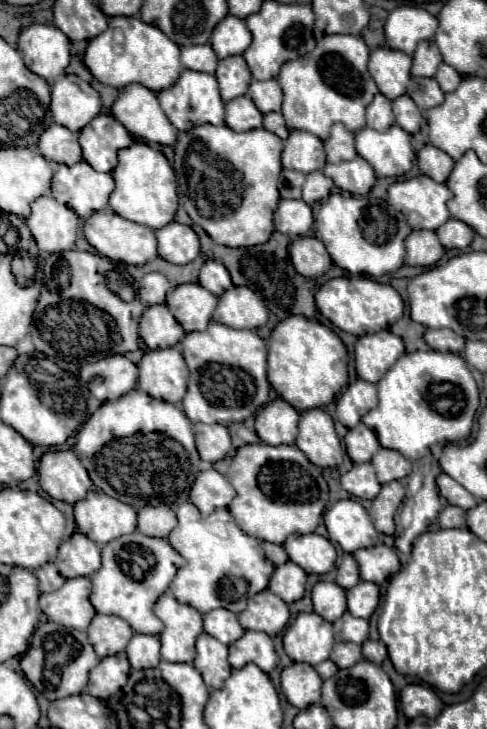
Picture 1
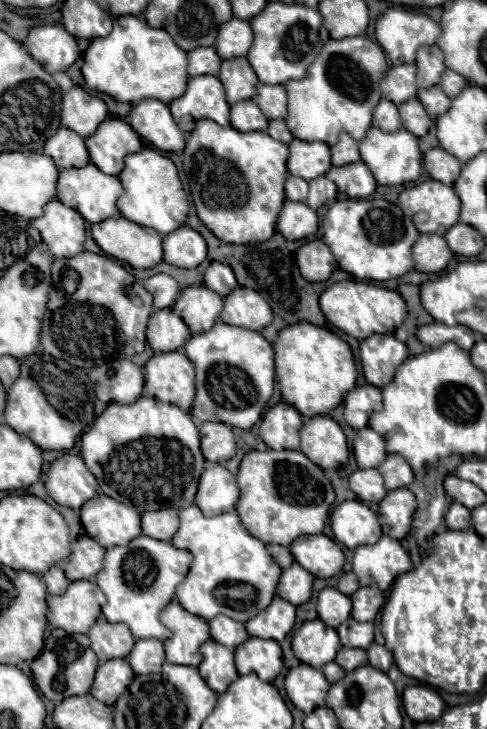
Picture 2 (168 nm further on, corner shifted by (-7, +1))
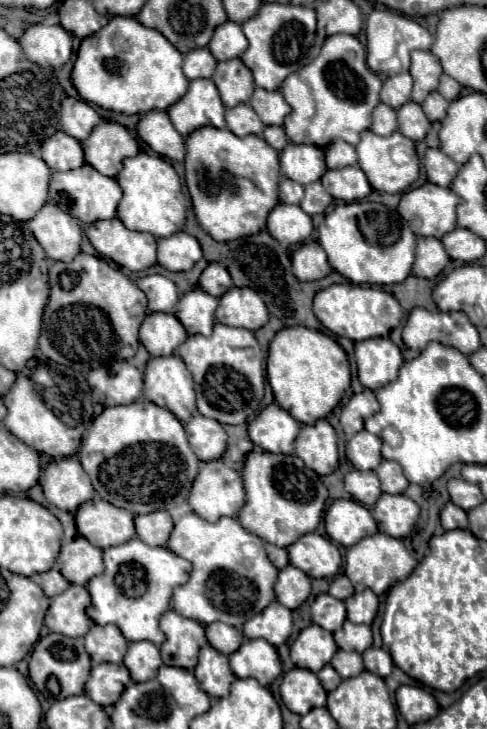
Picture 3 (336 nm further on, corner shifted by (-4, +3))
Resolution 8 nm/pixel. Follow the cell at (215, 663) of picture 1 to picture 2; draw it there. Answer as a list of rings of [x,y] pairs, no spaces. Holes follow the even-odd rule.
[[[209,639],[201,645],[203,661],[199,665],[201,677],[211,685],[215,693],[225,693],[227,685],[239,677],[235,663],[233,663],[233,649],[227,649],[225,645],[217,643],[215,639]]]

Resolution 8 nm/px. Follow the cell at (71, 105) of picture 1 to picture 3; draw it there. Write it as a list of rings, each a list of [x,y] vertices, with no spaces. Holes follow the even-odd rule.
[[[66,97],[62,101],[58,119],[60,129],[78,141],[84,141],[92,133],[92,129],[102,121],[100,115],[88,103],[74,97]]]

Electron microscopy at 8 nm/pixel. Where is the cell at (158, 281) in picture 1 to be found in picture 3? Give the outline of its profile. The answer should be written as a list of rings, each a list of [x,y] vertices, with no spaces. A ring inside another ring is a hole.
[[[148,275],[138,281],[138,287],[146,293],[148,297],[148,311],[172,311],[174,305],[178,303],[178,289],[176,285],[162,277],[162,275]]]

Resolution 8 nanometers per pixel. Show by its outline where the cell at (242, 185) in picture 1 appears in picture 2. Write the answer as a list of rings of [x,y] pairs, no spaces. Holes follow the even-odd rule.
[[[199,121],[187,135],[187,147],[181,155],[193,203],[199,219],[225,243],[261,243],[273,237],[277,217],[285,203],[283,183],[287,179],[287,145],[263,131],[241,133],[235,127],[221,127],[215,121]]]

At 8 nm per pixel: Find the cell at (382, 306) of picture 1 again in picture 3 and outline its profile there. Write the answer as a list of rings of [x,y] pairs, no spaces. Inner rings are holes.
[[[354,283],[330,285],[318,291],[314,297],[312,311],[328,331],[340,337],[348,337],[352,341],[362,341],[370,337],[388,337],[388,333],[400,323],[404,315],[400,303],[390,293],[374,287],[360,287]]]

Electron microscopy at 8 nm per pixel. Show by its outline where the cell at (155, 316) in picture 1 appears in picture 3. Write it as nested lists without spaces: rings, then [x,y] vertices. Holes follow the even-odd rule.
[[[150,313],[140,325],[140,341],[150,357],[172,355],[186,337],[182,323],[172,313]]]

